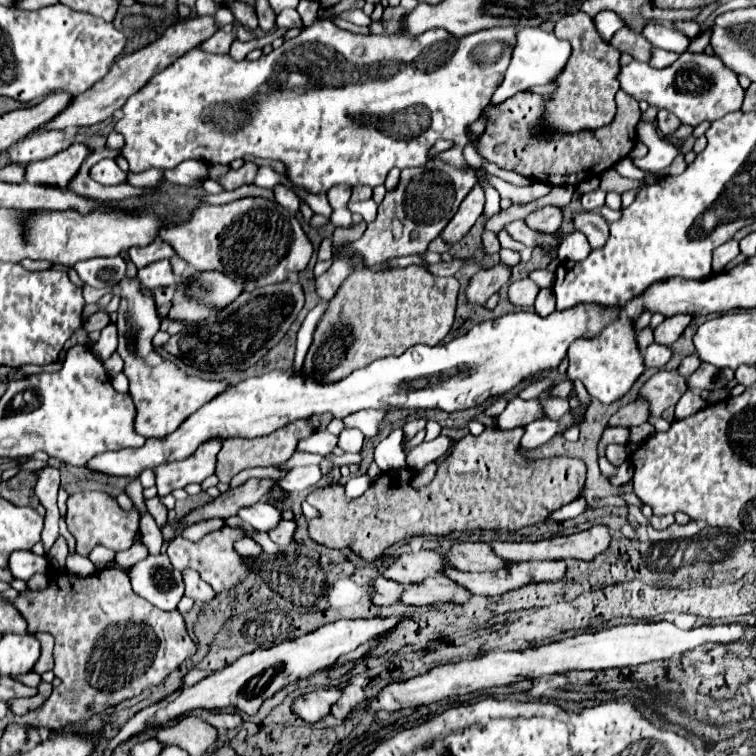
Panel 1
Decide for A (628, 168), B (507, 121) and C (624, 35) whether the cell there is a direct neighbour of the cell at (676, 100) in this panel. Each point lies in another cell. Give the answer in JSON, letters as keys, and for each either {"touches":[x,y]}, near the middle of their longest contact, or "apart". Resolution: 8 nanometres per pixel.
{"A":"apart","B":{"touches":[628,94]},"C":{"touches":[640,61]}}

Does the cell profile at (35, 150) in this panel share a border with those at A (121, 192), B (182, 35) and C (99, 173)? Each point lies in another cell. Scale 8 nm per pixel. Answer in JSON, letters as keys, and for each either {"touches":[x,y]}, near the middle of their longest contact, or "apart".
{"A":"apart","B":{"touches":[50,129]},"C":"apart"}

